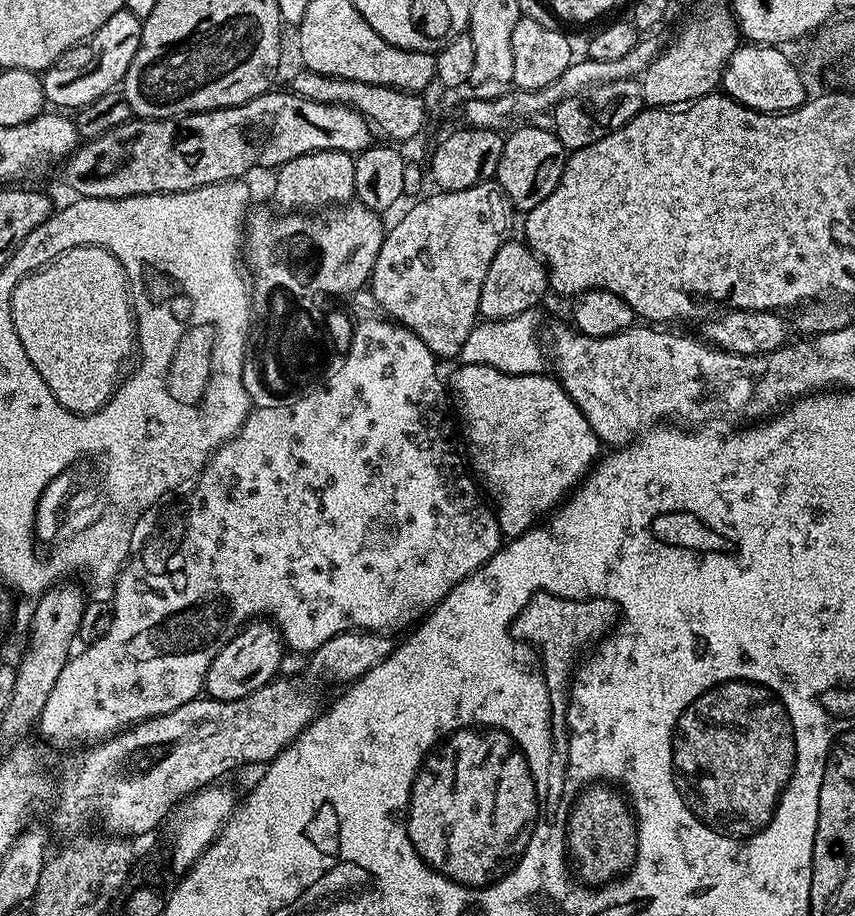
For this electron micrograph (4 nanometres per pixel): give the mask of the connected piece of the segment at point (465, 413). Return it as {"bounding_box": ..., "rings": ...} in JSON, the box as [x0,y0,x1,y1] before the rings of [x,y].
{"bounding_box":[450,364,602,537],"rings":[[[460,364],[457,369],[452,384],[450,380],[450,396],[455,411],[456,408],[460,411],[471,471],[495,511],[501,537],[521,536],[537,527],[553,510],[559,509],[566,497],[584,483],[601,459],[602,441],[559,379],[552,377],[551,380],[548,374],[506,374],[481,364]]]}

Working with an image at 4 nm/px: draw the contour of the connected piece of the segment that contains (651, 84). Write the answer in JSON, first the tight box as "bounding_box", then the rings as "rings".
{"bounding_box":[642,4,738,108],"rings":[[[712,4],[701,12],[696,12],[684,24],[684,33],[677,38],[676,44],[661,51],[649,66],[647,72],[642,76],[642,87],[644,89],[644,103],[648,106],[658,108],[672,108],[673,106],[687,106],[693,100],[701,100],[703,96],[713,95],[717,91],[724,75],[724,68],[728,60],[735,54],[738,47],[738,29],[735,19],[730,11],[729,5]]]}

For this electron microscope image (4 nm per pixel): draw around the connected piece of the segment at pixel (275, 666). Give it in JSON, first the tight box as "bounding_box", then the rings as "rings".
{"bounding_box":[204,618,286,700],"rings":[[[257,618],[244,625],[232,637],[230,643],[210,662],[210,670],[204,675],[204,688],[213,700],[237,700],[252,696],[254,690],[271,684],[277,679],[280,659],[286,653],[286,645],[280,629],[268,618]]]}

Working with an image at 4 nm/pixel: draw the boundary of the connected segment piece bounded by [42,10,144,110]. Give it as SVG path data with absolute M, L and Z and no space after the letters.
M127 10L111 16L93 36L62 54L62 58L44 69L42 79L45 101L57 109L72 110L68 108L84 108L92 103L95 105L112 94L107 92L115 88L117 91L124 83L124 75L130 70L130 62L134 62L134 54L138 54L143 29L139 18Z

